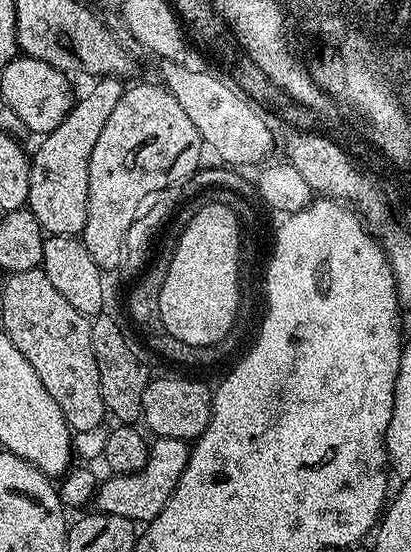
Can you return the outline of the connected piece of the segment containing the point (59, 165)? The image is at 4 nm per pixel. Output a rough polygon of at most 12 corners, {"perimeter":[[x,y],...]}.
{"perimeter":[[101,77],[30,156],[26,207],[78,236],[88,162],[124,84]]}

